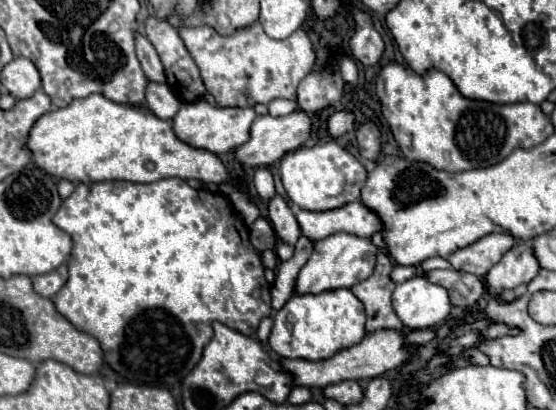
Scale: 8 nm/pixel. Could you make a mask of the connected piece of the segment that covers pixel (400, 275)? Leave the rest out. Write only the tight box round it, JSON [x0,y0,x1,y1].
[391,265,415,283]

